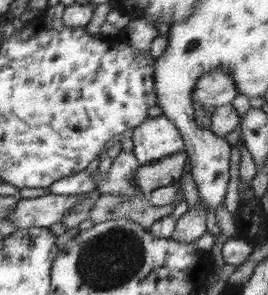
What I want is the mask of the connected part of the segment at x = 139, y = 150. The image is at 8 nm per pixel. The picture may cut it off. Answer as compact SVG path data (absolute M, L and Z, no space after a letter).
M164 115L147 118L133 130L133 153L139 162L157 161L186 149L185 139L175 124Z

